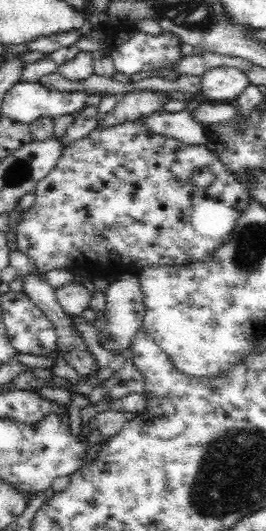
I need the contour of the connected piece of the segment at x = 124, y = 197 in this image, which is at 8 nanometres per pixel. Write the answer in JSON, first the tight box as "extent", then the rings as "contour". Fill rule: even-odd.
{"extent":[16,122,250,276],"contour":[[[125,122],[115,126],[108,126],[99,129],[95,128],[85,138],[80,138],[70,143],[69,148],[62,150],[61,156],[53,170],[37,183],[35,190],[34,204],[26,209],[23,218],[19,219],[16,236],[18,251],[25,254],[42,272],[49,272],[55,269],[75,268],[97,268],[99,276],[117,276],[121,272],[142,272],[146,266],[185,266],[187,262],[209,262],[213,254],[221,245],[227,242],[229,234],[232,233],[237,219],[250,203],[248,191],[244,183],[238,181],[232,171],[227,170],[223,164],[216,164],[216,158],[204,147],[190,147],[183,141],[167,138],[164,135],[153,134],[144,126],[143,122]],[[206,168],[212,174],[212,181],[207,186],[197,187],[191,176],[195,170]]]}

